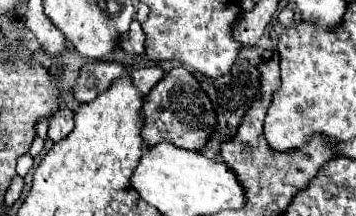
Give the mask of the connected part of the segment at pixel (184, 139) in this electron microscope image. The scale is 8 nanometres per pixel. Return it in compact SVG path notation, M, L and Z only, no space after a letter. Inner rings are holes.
M181 66L169 70L163 80L149 92L141 114L145 120L141 128L141 138L143 142L147 142L147 146L171 142L179 148L203 150L211 138L211 132L217 128L217 114L209 96L203 92L197 78Z

